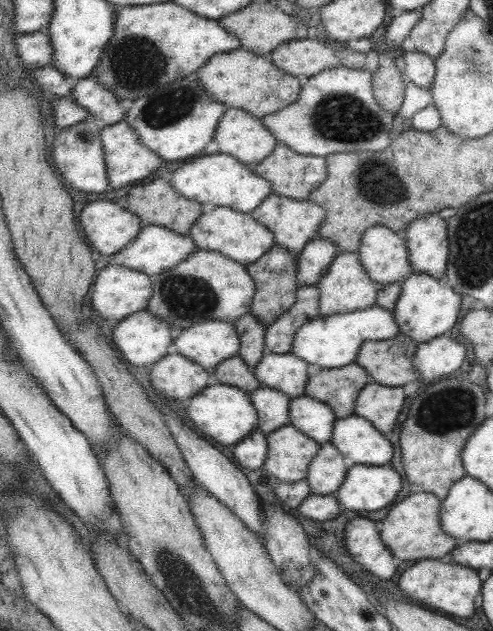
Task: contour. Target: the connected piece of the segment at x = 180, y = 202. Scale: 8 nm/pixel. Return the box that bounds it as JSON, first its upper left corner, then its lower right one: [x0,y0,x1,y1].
[125,177,205,235]

